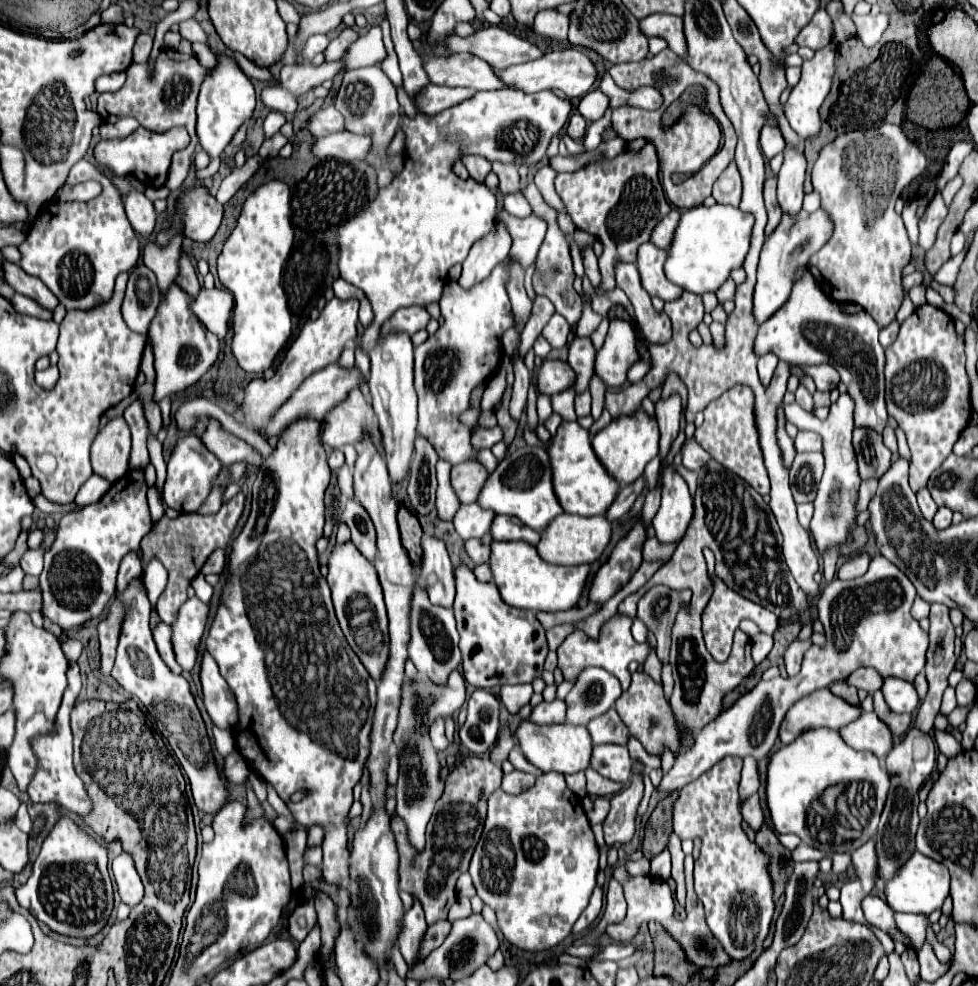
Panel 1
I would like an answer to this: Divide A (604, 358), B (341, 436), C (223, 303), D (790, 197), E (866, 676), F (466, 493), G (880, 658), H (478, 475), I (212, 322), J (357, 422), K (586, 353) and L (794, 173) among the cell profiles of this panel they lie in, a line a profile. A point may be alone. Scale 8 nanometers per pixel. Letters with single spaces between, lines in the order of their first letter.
A
B J
C I
D L
E
F H
G
K

